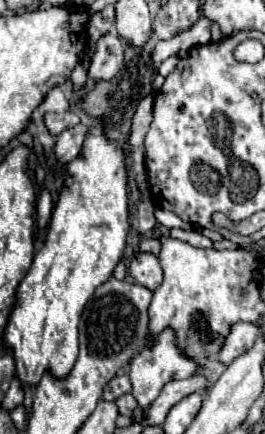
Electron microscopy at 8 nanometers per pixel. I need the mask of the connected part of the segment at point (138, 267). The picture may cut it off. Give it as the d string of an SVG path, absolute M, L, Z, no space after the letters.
M136 253L130 261L128 273L136 283L142 283L144 287L150 287L152 291L162 283L162 267L156 255L152 253Z

